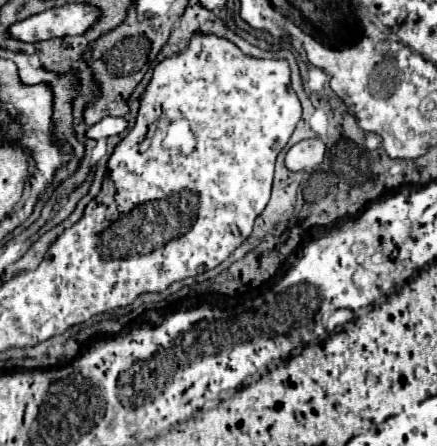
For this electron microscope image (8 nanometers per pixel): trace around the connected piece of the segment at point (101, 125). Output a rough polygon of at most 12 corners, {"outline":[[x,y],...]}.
{"outline":[[103,118],[87,128],[85,136],[99,140],[121,134],[125,118]]}

